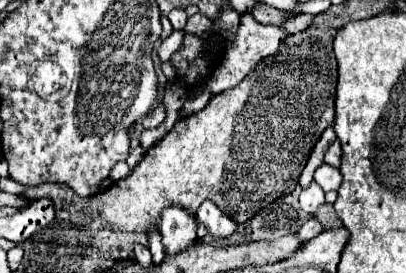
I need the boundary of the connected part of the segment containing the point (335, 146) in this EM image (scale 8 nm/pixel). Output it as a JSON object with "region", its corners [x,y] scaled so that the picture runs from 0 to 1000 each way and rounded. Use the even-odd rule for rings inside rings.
{"region":[[[823,516],[823,524],[808,538],[798,590],[803,590],[808,604],[818,604],[818,612],[837,612],[837,575],[842,575],[842,538],[837,538],[833,516]]]}

